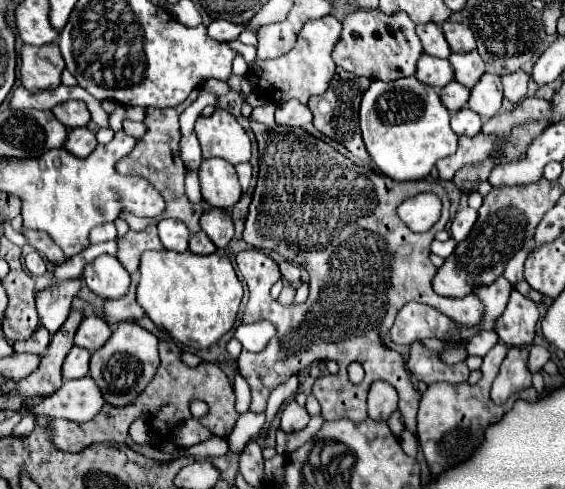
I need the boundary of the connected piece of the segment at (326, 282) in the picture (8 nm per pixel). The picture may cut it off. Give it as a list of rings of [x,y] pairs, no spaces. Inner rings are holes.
[[[251,124],[251,128],[259,144],[259,180],[249,206],[243,240],[249,246],[273,250],[305,266],[310,276],[309,298],[305,304],[281,306],[269,294],[269,288],[279,280],[277,262],[257,250],[239,252],[235,258],[249,286],[243,324],[269,320],[277,328],[277,334],[265,350],[257,354],[241,352],[237,358],[239,372],[251,384],[251,412],[265,412],[267,398],[279,382],[309,368],[313,362],[335,360],[339,374],[315,380],[315,398],[323,408],[325,420],[365,420],[367,390],[373,380],[385,380],[399,392],[399,410],[405,426],[415,432],[419,392],[409,380],[403,356],[387,348],[381,334],[393,326],[397,312],[411,300],[447,312],[451,320],[467,326],[477,324],[483,316],[477,296],[443,298],[431,288],[431,278],[437,268],[429,260],[429,244],[435,232],[443,230],[449,222],[447,192],[437,182],[395,182],[367,166],[357,166],[301,128],[299,134],[273,134],[263,124]],[[421,192],[435,192],[443,202],[443,212],[431,230],[415,234],[397,218],[395,208],[401,200]],[[353,360],[365,368],[361,384],[347,380],[345,370]],[[269,366],[273,372],[269,372]]]

